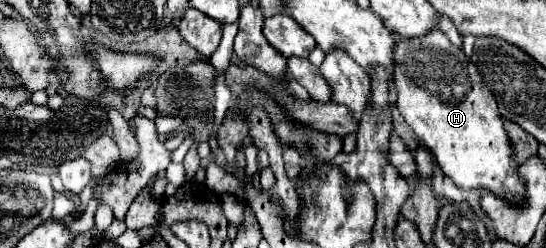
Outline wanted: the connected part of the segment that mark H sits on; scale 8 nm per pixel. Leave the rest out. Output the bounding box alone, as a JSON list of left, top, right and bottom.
[392,29,522,201]

